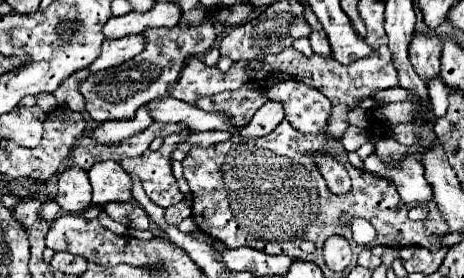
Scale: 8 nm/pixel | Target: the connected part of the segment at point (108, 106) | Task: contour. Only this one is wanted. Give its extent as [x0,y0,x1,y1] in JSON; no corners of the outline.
[82,21,216,121]

